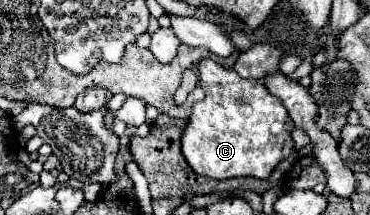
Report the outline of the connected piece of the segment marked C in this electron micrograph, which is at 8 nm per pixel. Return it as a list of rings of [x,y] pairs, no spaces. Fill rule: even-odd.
[[[213,59],[199,61],[199,83],[205,89],[205,99],[193,105],[193,113],[181,137],[181,149],[195,175],[205,175],[211,179],[231,179],[231,177],[255,177],[269,179],[277,163],[295,153],[291,139],[291,129],[295,127],[283,109],[283,103],[271,95],[265,85],[257,79],[243,79],[233,69],[225,69]]]

